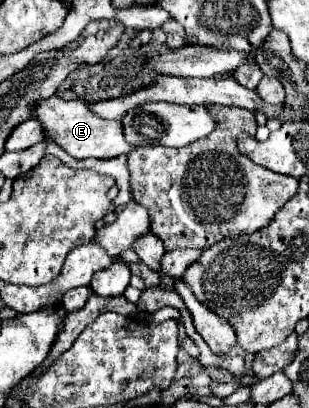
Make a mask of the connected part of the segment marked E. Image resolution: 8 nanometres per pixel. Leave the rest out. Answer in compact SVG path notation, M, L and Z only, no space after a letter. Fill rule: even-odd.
M52 96L50 100L42 102L34 118L42 120L42 126L46 126L46 136L50 136L58 146L62 146L70 156L84 160L84 158L116 158L122 154L130 154L136 146L126 142L122 120L104 120L98 114L92 112L90 104L86 100L62 100L58 96Z

